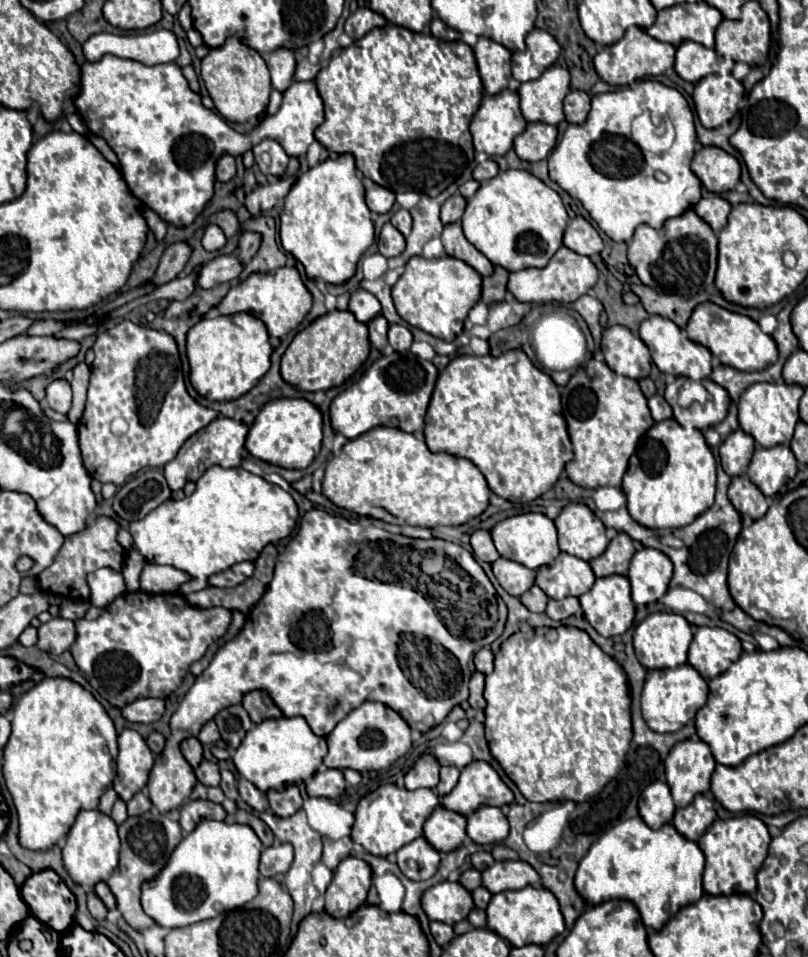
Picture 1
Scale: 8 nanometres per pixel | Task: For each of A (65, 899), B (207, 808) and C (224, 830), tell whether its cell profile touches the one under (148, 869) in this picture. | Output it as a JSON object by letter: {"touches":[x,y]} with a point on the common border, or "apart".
{"A":"apart","B":{"touches":[180,826]},"C":{"touches":[153,879]}}

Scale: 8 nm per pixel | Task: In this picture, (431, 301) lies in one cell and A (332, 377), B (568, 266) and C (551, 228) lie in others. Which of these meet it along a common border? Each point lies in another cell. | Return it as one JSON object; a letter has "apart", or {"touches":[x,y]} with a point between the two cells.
{"A":"apart","B":"apart","C":"apart"}

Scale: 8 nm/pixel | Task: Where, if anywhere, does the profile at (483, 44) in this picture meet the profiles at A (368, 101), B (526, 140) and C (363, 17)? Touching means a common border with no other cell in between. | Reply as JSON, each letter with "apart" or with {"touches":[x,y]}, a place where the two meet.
{"A":{"touches":[478,70]},"B":"apart","C":"apart"}

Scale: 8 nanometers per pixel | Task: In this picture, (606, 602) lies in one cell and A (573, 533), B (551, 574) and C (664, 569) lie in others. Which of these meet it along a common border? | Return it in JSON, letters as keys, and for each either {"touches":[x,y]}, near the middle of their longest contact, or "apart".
{"A":"apart","B":{"touches":[588,589]},"C":{"touches":[630,592]}}

